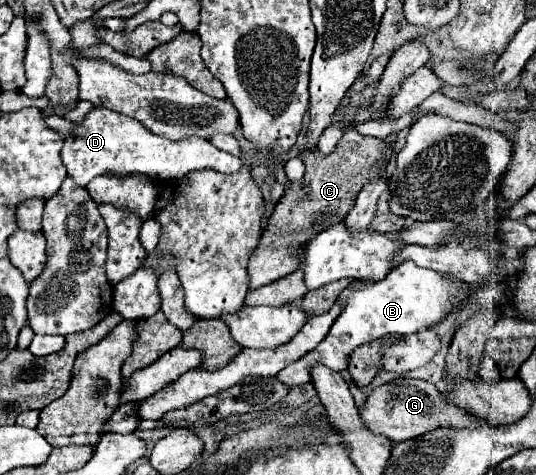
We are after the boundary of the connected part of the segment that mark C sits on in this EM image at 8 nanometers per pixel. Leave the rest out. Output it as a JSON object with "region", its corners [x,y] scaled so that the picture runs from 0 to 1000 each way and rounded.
{"region":[[[659,269],[644,274],[629,312],[614,328],[603,328],[595,316],[565,320],[565,379],[539,387],[502,459],[498,484],[491,488],[479,526],[465,543],[468,611],[550,573],[562,556],[562,522],[591,493],[591,484],[606,484],[606,476],[614,480],[644,463],[677,387],[700,371],[700,358],[711,358],[711,333],[726,333],[729,324],[733,316],[718,299],[718,291],[685,291]]]}

